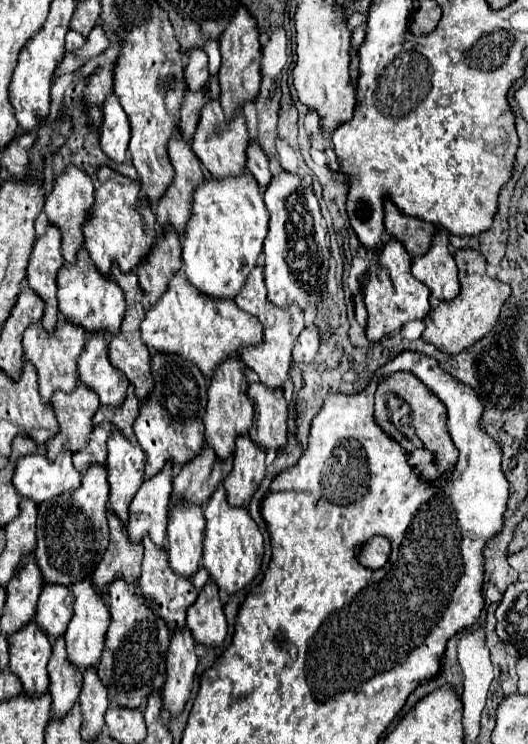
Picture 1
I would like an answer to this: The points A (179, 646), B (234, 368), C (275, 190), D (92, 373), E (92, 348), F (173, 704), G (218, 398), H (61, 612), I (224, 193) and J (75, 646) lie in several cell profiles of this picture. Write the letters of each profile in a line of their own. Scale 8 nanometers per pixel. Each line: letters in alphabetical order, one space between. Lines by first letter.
A F
B G
C
D E
H
I
J

